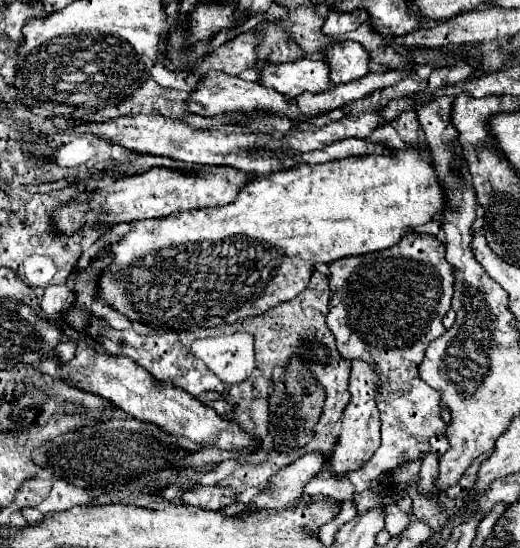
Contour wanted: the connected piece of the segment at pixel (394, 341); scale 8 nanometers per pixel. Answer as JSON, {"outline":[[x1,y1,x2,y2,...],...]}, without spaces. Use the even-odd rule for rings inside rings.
{"outline":[[408,232,396,246,370,252,362,256,352,256,344,260,336,260,330,264,330,312,326,316,326,324,336,338,336,348,342,358,354,362,372,362,372,368,378,370,380,390,376,394,376,404,380,406,380,446,366,462,364,468,352,472,348,480,356,486,356,492,368,490,370,482,378,478,382,472,396,468,402,462,418,460,426,452,430,452,428,438,432,434,444,434,446,424,440,418,440,392,432,390,418,374,418,364,424,360,426,346,430,340,442,336,446,328,442,326,444,314,450,310,450,300,454,294,454,268,444,258,444,244,440,244,434,236,412,234]]}

